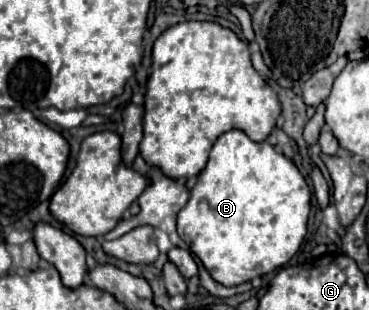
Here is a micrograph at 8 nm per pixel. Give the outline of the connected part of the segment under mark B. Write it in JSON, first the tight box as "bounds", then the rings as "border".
{"bounds":[178,129,310,287],"border":[[[232,129],[216,139],[210,159],[190,191],[186,207],[178,213],[178,235],[186,241],[190,251],[200,257],[212,279],[226,287],[234,287],[254,277],[272,273],[294,257],[306,235],[310,197],[306,179],[288,157],[276,151],[276,147],[268,141],[256,143],[244,131]]]}

